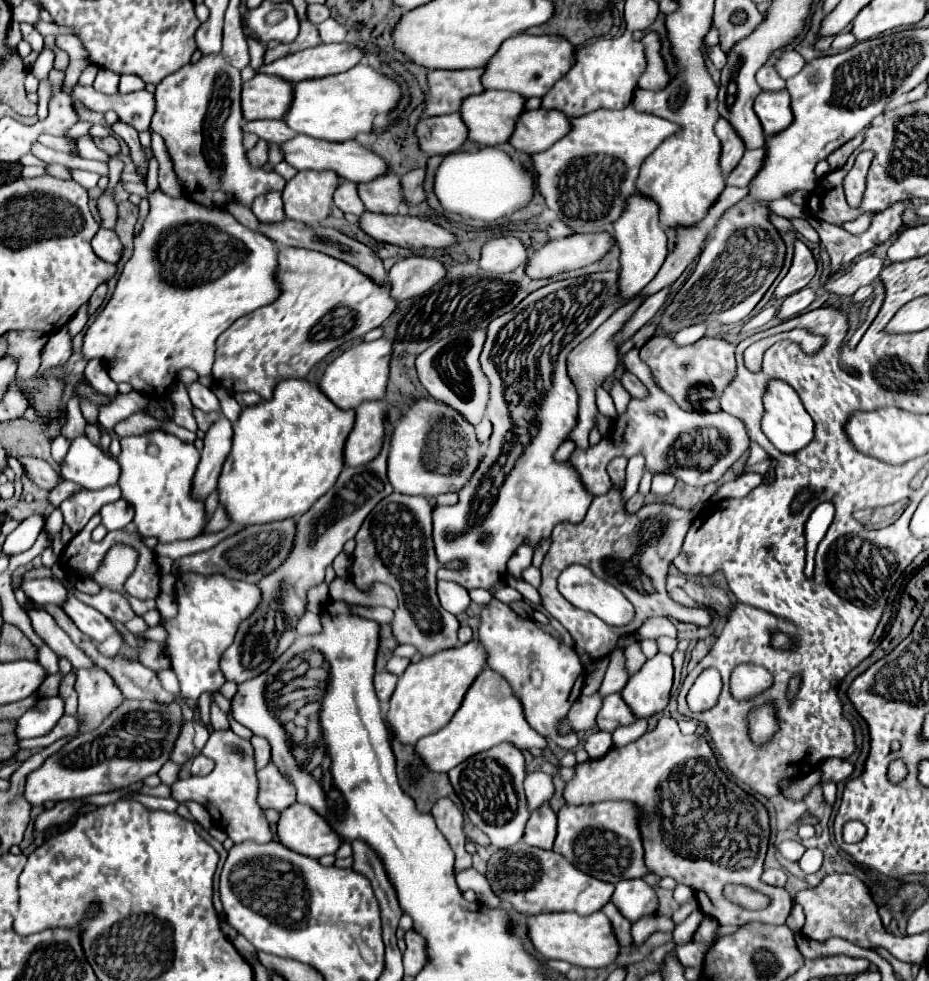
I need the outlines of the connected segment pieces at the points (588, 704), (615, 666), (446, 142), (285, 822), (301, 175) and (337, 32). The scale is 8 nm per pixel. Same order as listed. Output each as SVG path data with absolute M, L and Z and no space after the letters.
M599 694L593 696L581 696L577 704L569 710L569 714L561 720L559 724L559 733L562 735L568 732L585 732L593 726L597 726L597 712L601 710L603 698Z
M617 648L611 652L609 656L609 668L605 672L605 678L603 678L603 684L599 688L601 696L607 696L607 694L613 694L613 692L621 692L623 686L627 684L629 680L629 674L627 674L627 668L625 668L625 654L623 654L623 648Z
M459 112L423 118L417 126L419 144L427 156L457 152L467 142L467 134L469 130Z
M299 802L281 812L277 836L287 848L293 848L309 858L335 854L341 846L341 838L331 830L331 826L321 820L311 806Z
M297 172L281 194L285 218L303 224L323 222L331 214L337 180L339 176L335 172Z
M327 18L325 22L319 24L319 34L323 42L345 42L347 40L347 28L337 24L335 18Z

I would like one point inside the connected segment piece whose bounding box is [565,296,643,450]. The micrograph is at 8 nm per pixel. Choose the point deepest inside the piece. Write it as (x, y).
(595, 359)

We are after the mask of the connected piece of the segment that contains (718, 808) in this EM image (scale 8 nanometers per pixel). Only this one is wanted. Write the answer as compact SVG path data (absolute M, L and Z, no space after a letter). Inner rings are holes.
M663 716L663 718L659 720L657 728L651 730L651 732L645 732L639 740L635 740L635 742L623 746L623 748L611 748L605 758L587 760L587 762L583 762L583 764L577 764L575 770L577 770L575 778L573 778L571 782L567 782L565 800L567 800L569 804L595 804L595 802L603 802L603 800L633 800L633 802L641 808L641 812L643 812L643 816L641 816L641 834L643 834L643 846L645 846L645 864L651 868L653 874L657 874L657 876L661 876L661 878L663 878L663 876L671 876L671 878L675 878L679 884L691 886L691 888L695 890L695 894L697 894L697 900L699 900L701 910L703 910L707 916L713 916L719 924L735 924L735 926L743 926L743 924L747 924L747 922L785 924L785 920L787 920L787 916L789 916L789 910L791 910L791 904L793 904L789 892L787 892L785 888L773 888L773 886L761 882L763 862L765 862L765 854L767 854L767 846L769 846L769 836L771 836L769 812L767 812L767 808L765 808L757 798L753 798L751 794L747 794L743 788L739 788L735 782L731 782L731 780L727 778L727 774L725 774L725 772L719 768L719 764L717 764L715 752L711 750L709 742L707 742L703 736L697 736L697 734L683 736L681 730L679 730L679 726L677 726L677 722L675 722L673 718L669 718L669 716ZM725 884L743 884L743 886L753 888L753 890L757 890L757 892L761 892L761 894L767 894L767 896L771 898L771 902L769 902L769 906L763 908L763 910L745 910L745 908L737 906L735 902L731 902L731 900L727 900L727 898L723 896L723 886L725 886Z

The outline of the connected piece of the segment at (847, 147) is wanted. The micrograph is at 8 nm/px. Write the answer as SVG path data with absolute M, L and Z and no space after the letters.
M857 134L853 140L849 140L847 144L843 144L843 146L837 148L835 152L831 152L831 154L827 156L827 162L829 162L831 170L839 170L841 166L845 166L847 158L851 156L851 152L853 152L861 142L863 142L863 134Z

